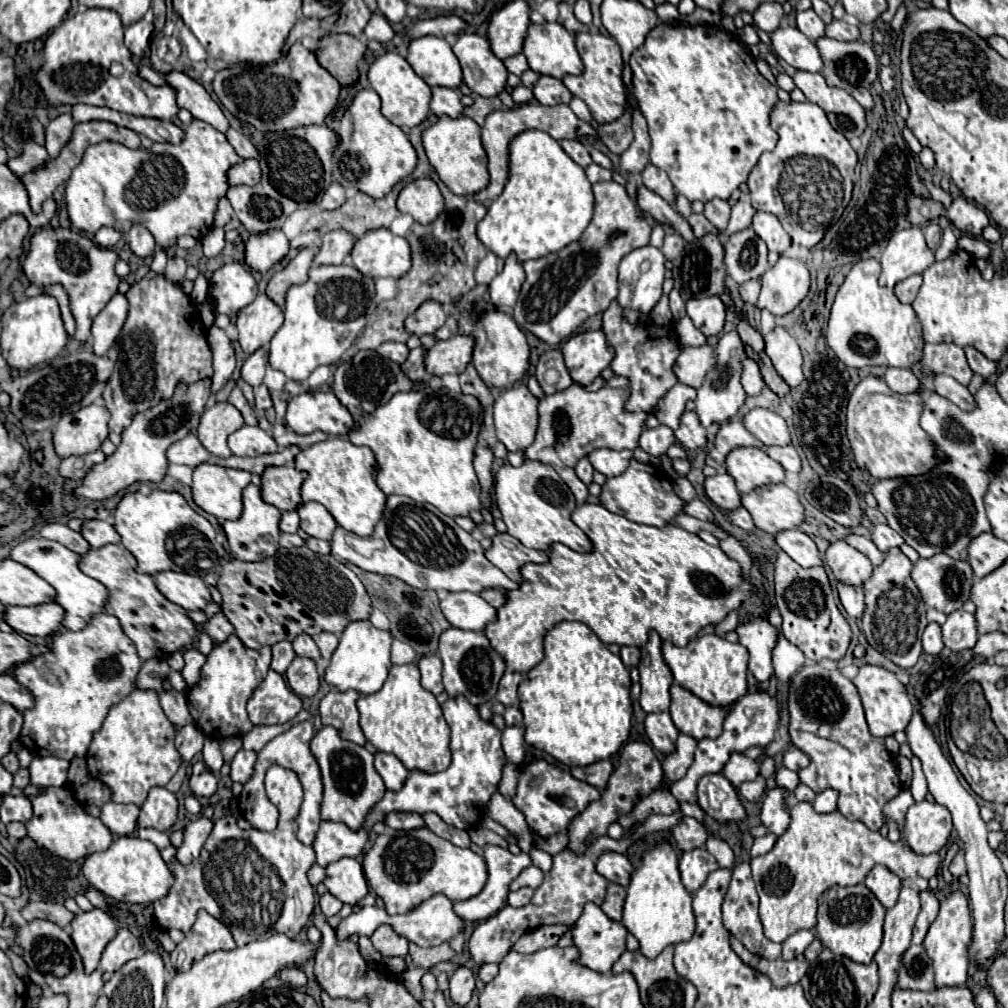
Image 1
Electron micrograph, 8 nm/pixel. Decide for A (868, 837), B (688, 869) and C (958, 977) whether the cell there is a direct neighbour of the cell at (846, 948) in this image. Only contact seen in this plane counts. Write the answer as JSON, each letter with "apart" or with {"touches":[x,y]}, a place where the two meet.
{"A":{"touches":[825,891]},"B":"apart","C":"apart"}

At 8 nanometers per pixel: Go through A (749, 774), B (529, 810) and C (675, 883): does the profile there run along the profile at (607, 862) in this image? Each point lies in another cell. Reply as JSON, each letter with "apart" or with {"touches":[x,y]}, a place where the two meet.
{"A":"apart","B":"apart","C":{"touches":[629,877]}}

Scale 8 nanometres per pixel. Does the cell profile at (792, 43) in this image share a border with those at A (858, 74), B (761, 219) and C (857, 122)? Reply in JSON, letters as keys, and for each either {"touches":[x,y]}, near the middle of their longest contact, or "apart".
{"A":{"touches":[820,55]},"B":"apart","C":{"touches":[809,70]}}

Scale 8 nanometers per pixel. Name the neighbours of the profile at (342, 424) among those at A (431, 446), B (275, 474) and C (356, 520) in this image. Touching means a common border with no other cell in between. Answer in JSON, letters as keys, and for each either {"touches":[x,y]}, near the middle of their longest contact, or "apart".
{"A":{"touches":[354,428]},"B":"apart","C":{"touches":[336,435]}}

